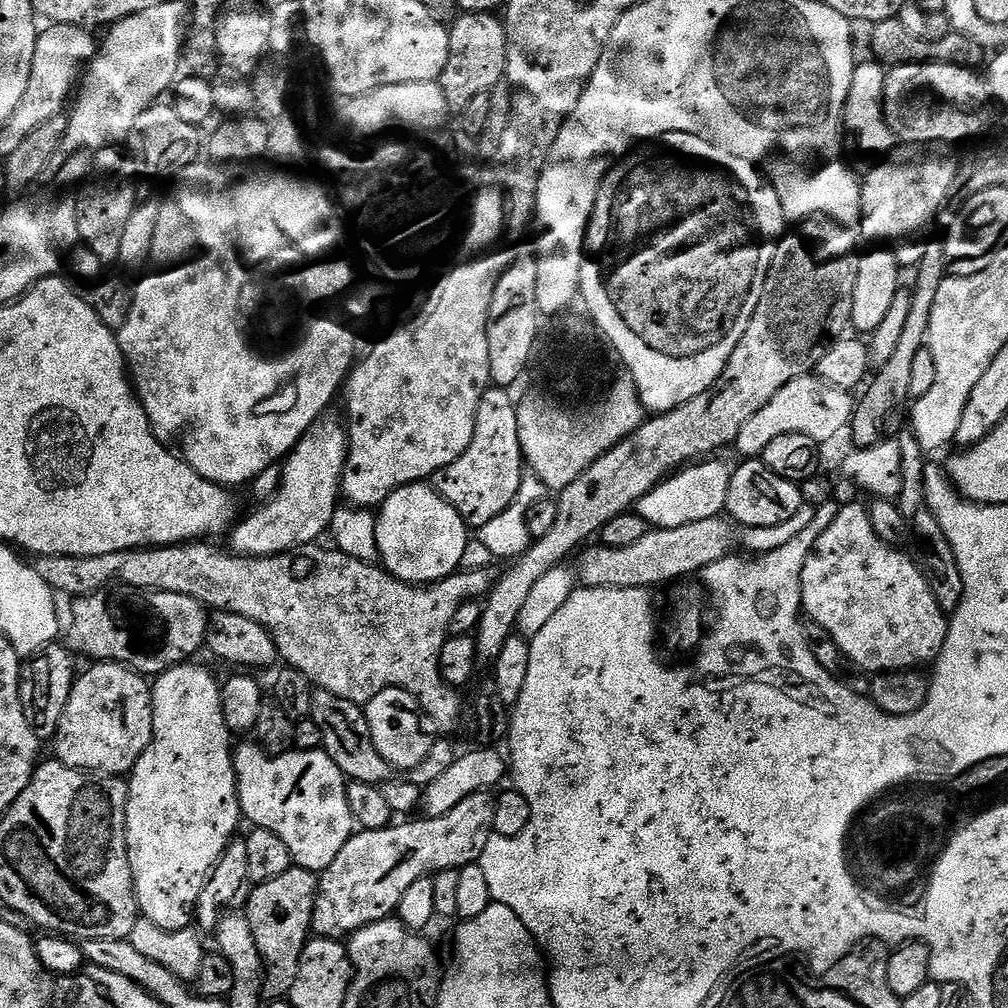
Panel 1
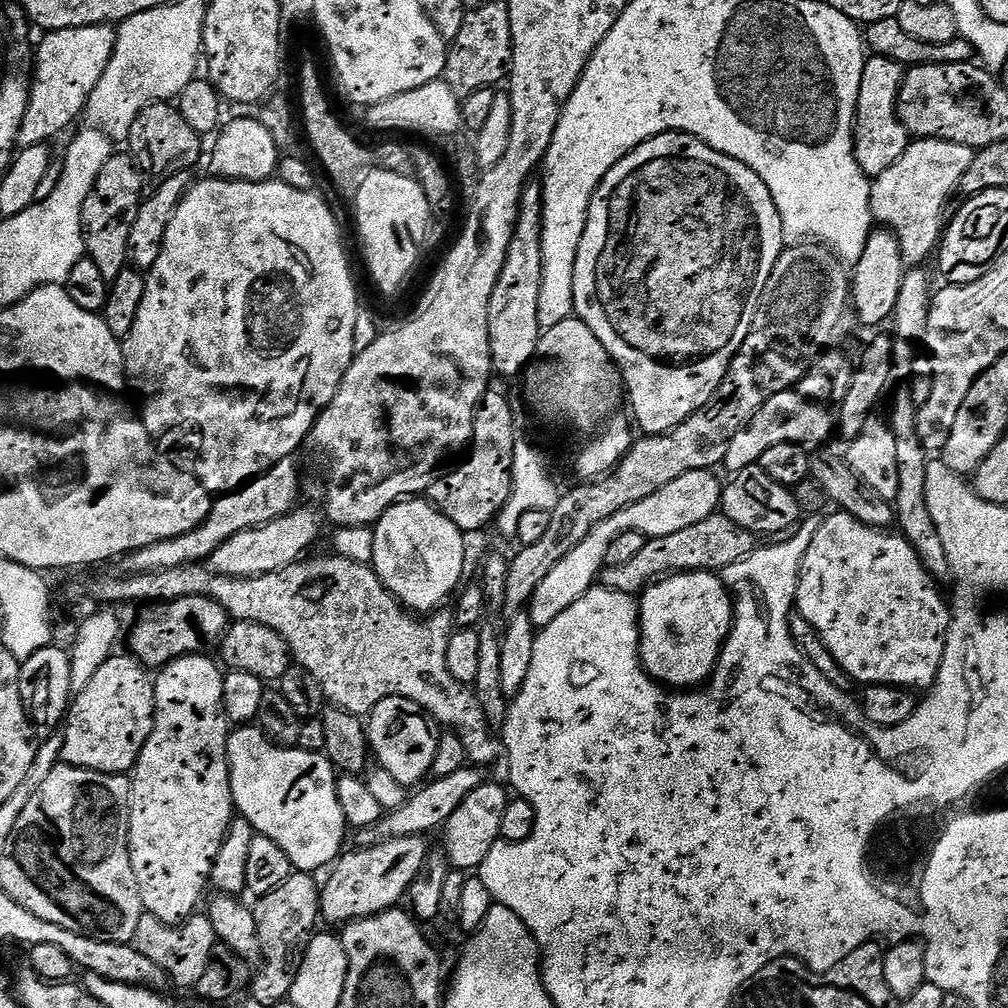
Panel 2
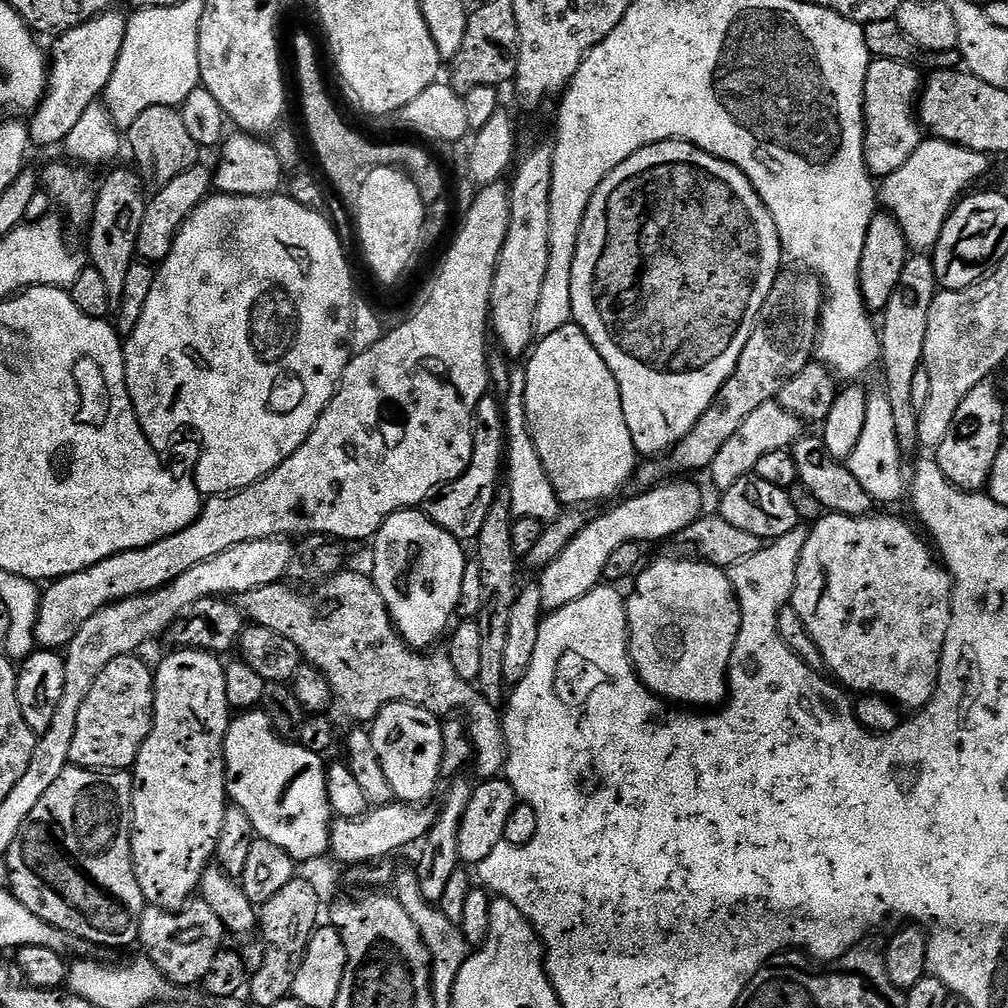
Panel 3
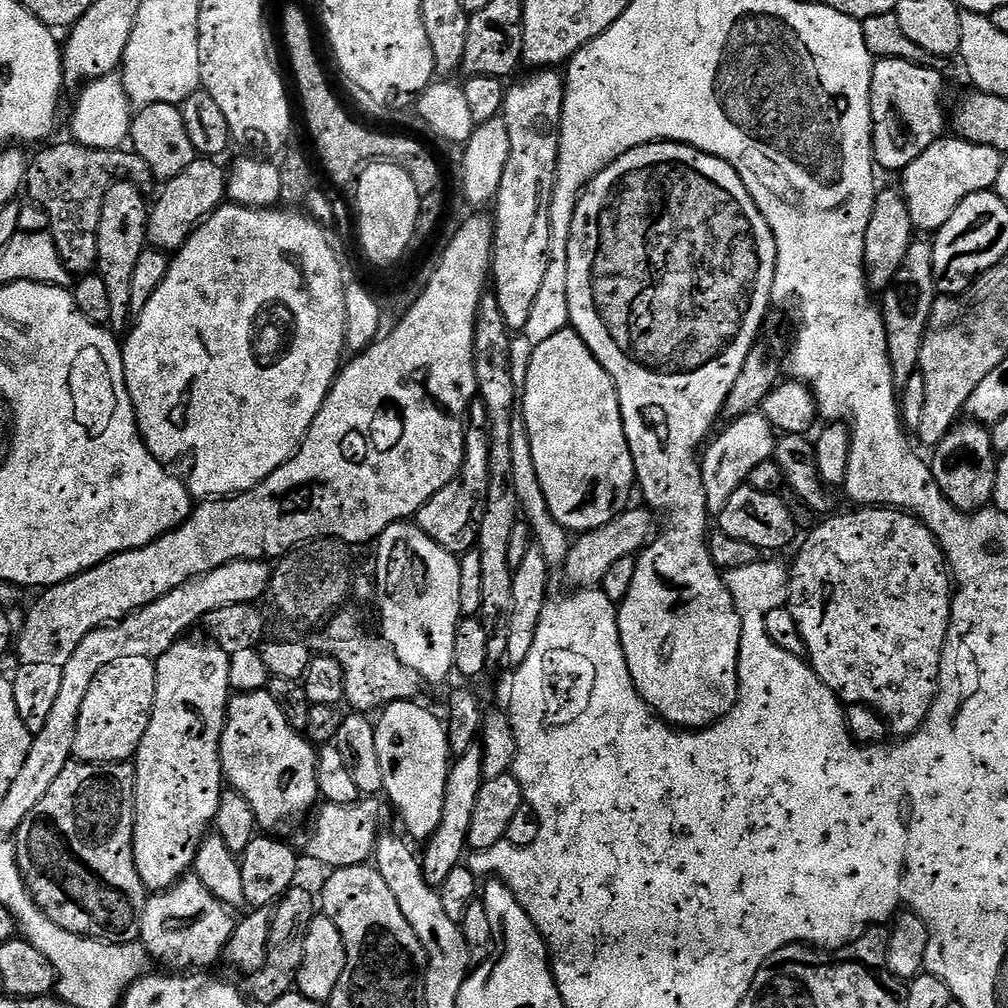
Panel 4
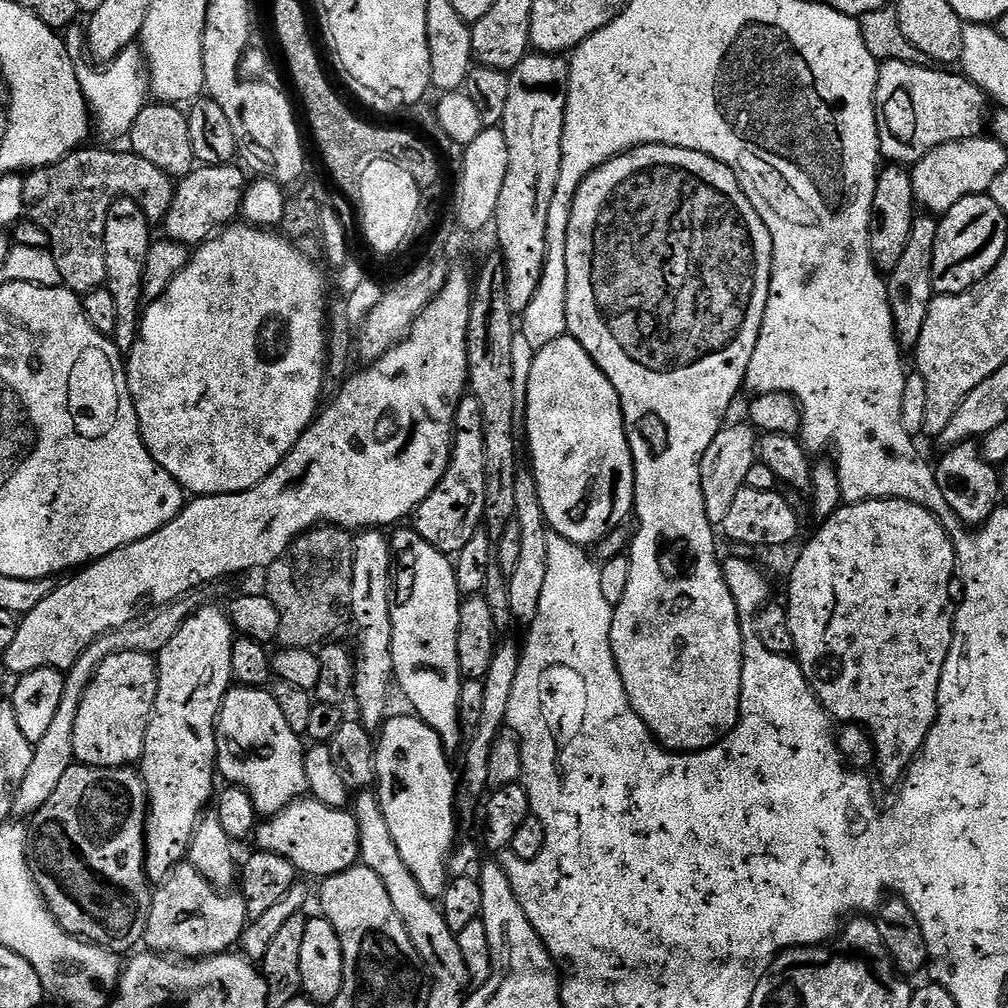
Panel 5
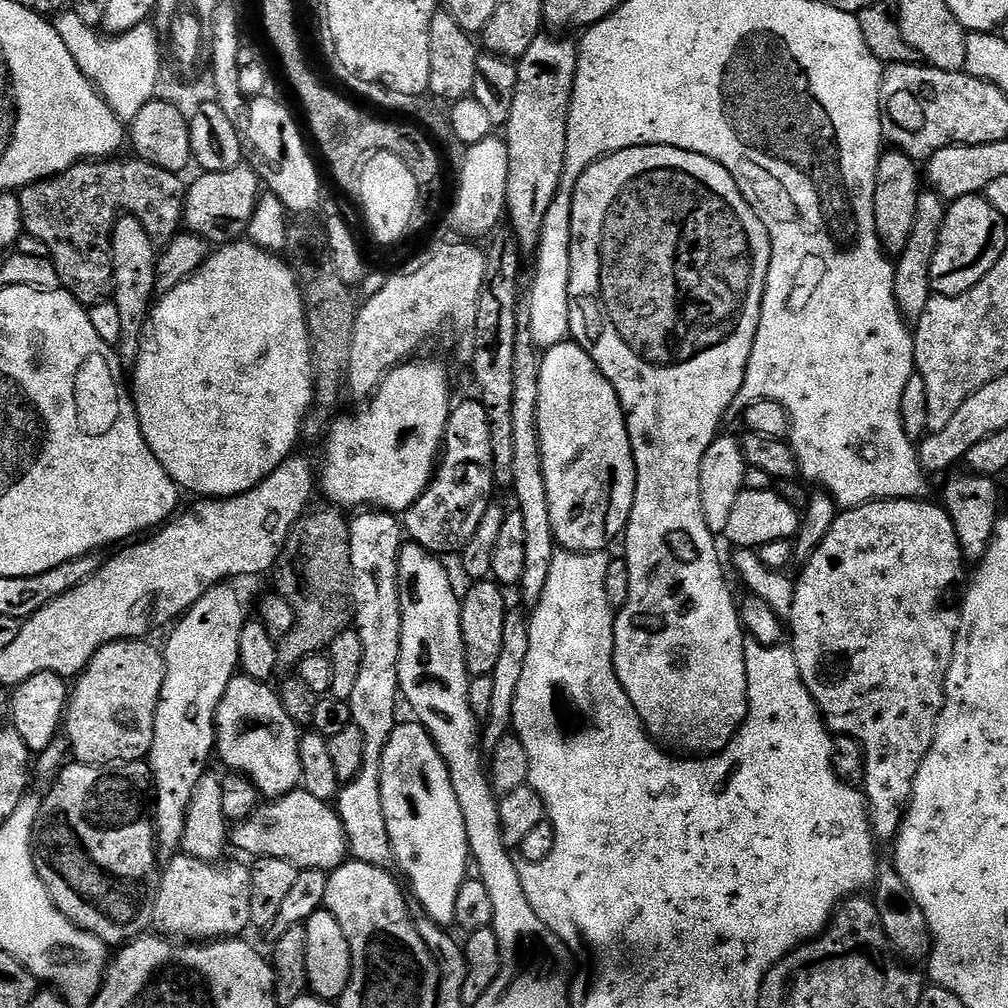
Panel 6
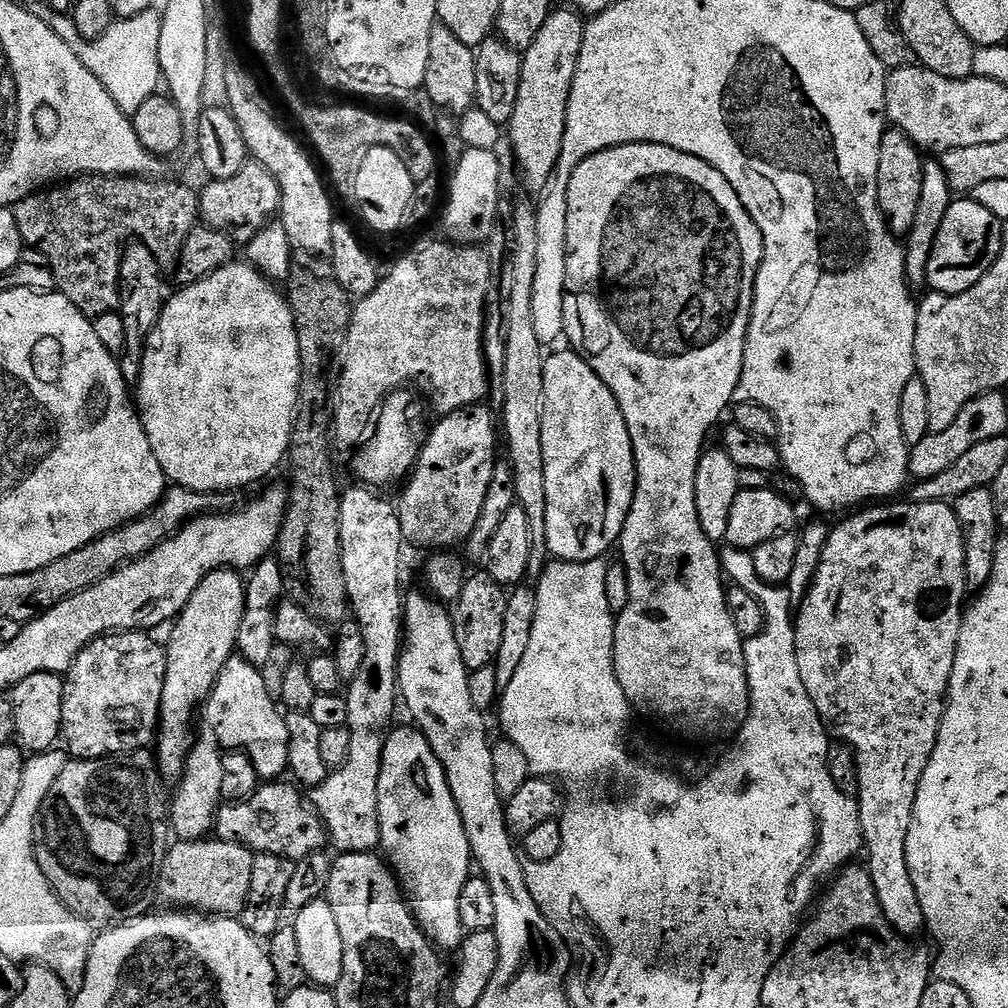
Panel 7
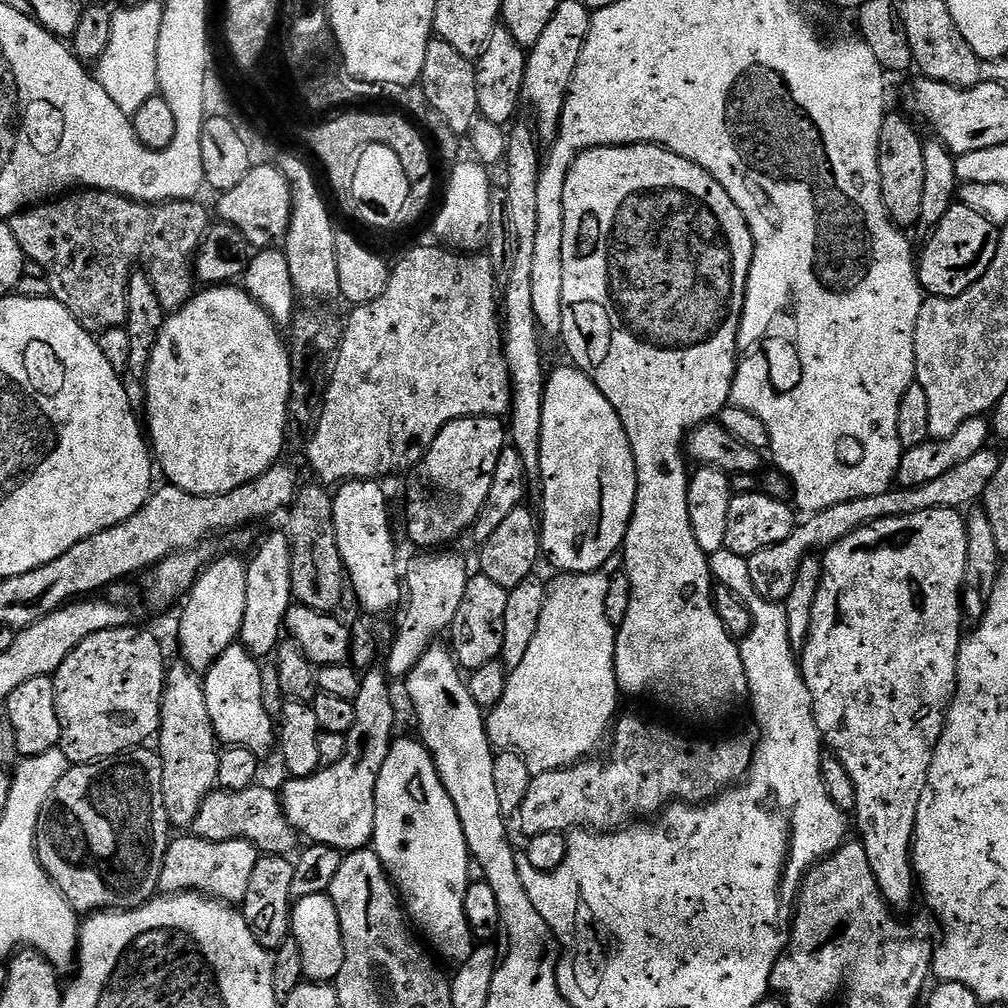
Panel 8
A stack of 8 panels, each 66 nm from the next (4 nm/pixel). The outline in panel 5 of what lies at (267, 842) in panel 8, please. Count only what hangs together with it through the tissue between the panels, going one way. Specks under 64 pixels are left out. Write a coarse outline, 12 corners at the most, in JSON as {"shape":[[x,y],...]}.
{"shape":[[301,798],[261,819],[255,847],[297,873],[357,867],[360,827]]}

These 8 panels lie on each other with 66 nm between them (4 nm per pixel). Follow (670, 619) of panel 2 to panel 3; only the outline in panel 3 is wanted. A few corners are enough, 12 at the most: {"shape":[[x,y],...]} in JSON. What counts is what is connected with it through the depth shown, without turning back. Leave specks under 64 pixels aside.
{"shape":[[654,561],[627,593],[655,696],[728,695],[741,609],[727,571]]}

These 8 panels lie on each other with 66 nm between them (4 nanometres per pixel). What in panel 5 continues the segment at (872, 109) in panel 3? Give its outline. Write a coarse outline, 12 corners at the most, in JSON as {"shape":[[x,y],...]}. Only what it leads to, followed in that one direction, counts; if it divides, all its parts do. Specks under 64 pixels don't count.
{"shape":[[886,60],[880,154],[915,166],[972,140],[990,108],[963,74]]}

